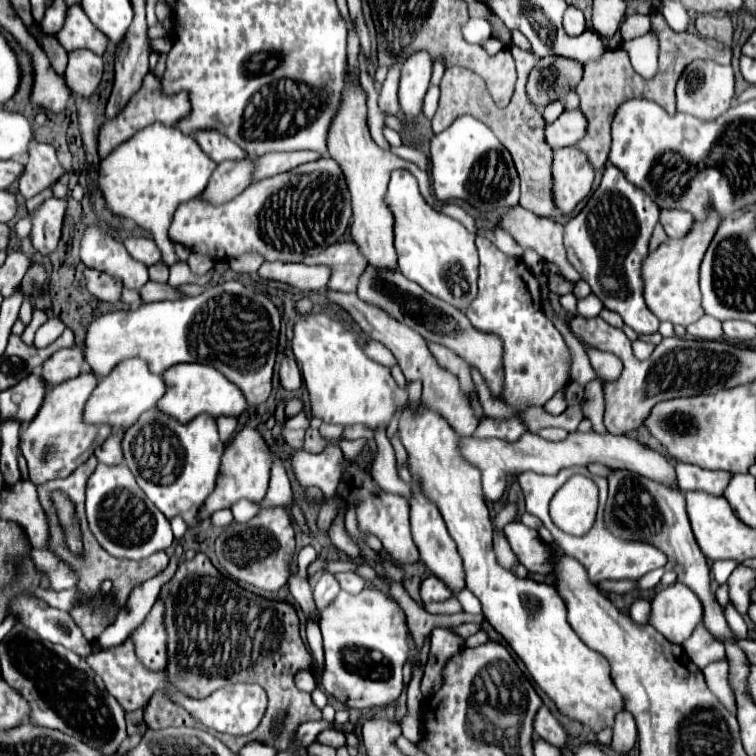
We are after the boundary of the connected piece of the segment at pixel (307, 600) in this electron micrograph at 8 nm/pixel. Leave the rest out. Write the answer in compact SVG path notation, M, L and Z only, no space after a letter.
M290 574L288 586L290 586L290 594L292 594L294 600L302 606L304 614L314 614L314 616L318 618L318 610L316 610L316 606L314 606L314 600L312 600L312 588L310 588L308 580Z

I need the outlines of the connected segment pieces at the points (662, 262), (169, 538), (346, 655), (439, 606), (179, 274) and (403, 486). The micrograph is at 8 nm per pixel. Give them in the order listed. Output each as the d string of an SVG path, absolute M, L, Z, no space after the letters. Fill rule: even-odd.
M710 214L704 222L694 222L692 232L684 240L668 238L642 262L642 280L644 280L644 300L646 306L660 318L670 320L674 326L688 326L696 322L704 310L700 306L700 288L698 288L698 266L702 256L718 228L716 214Z
M98 464L86 486L86 516L98 544L114 558L142 560L154 552L170 548L174 542L170 522L166 516L142 494L136 486L134 474L126 464L106 466Z
M364 588L360 594L348 594L340 590L340 594L326 606L326 610L320 610L320 630L324 636L324 656L326 656L326 668L322 676L322 686L328 694L332 694L340 704L348 708L370 708L370 706L386 706L394 702L402 688L402 666L408 657L407 632L405 614L402 608L390 600L384 592L378 588Z
M448 598L446 602L432 602L432 604L424 604L426 612L430 614L458 614L462 612L462 606L458 602L458 598Z
M176 262L174 266L170 266L170 286L180 286L180 284L200 284L200 286L206 286L210 284L212 276L210 274L204 274L204 276L198 276L190 270L190 266L186 262Z
M384 424L374 428L374 438L376 438L376 444L378 444L378 458L374 460L374 468L372 468L374 480L384 490L398 492L398 494L410 498L410 486L406 482L402 482L396 474L396 458L394 458L392 444L386 438L386 426Z

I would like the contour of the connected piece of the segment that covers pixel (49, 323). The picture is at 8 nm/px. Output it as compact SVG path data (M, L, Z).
M58 318L46 320L46 322L38 328L38 332L36 332L34 346L36 346L36 348L46 348L46 346L50 346L50 344L62 334L64 328L66 328L66 326L64 326Z

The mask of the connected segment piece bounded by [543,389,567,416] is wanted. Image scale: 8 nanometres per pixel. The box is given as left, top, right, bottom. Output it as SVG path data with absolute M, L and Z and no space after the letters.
M560 389L544 406L544 410L552 415L560 415L567 408L564 400L564 389Z

